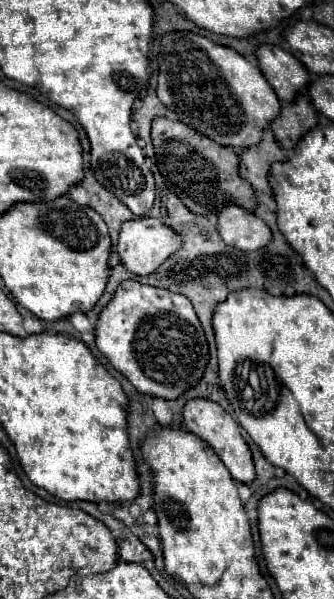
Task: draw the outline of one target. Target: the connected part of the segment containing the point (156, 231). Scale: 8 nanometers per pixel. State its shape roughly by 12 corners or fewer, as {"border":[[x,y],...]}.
{"border":[[157,218],[121,226],[121,264],[153,274],[177,248],[181,234]]}

